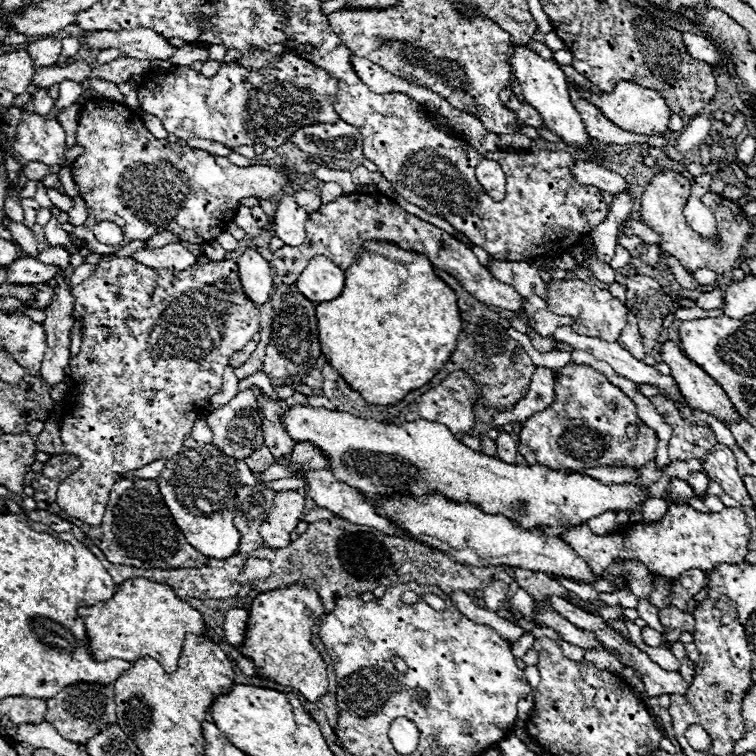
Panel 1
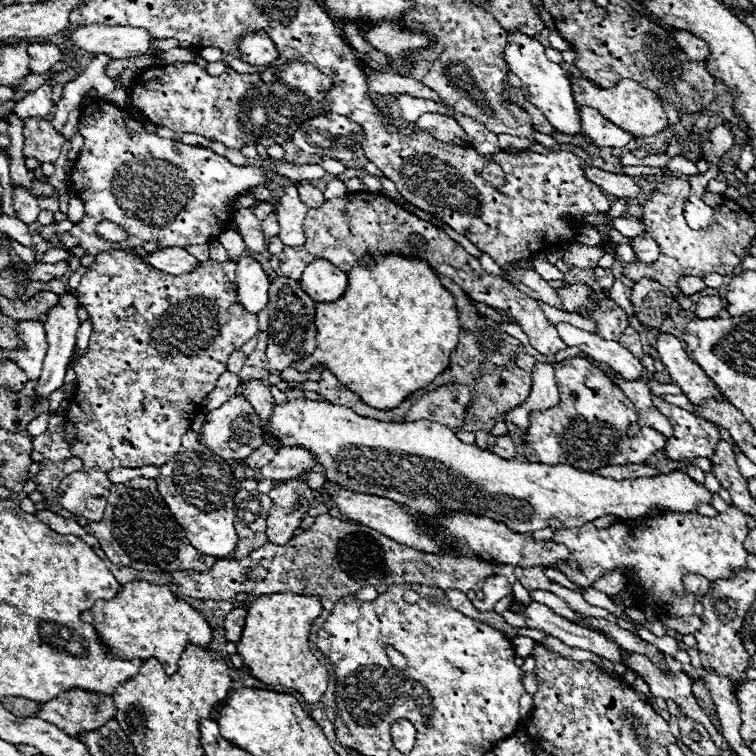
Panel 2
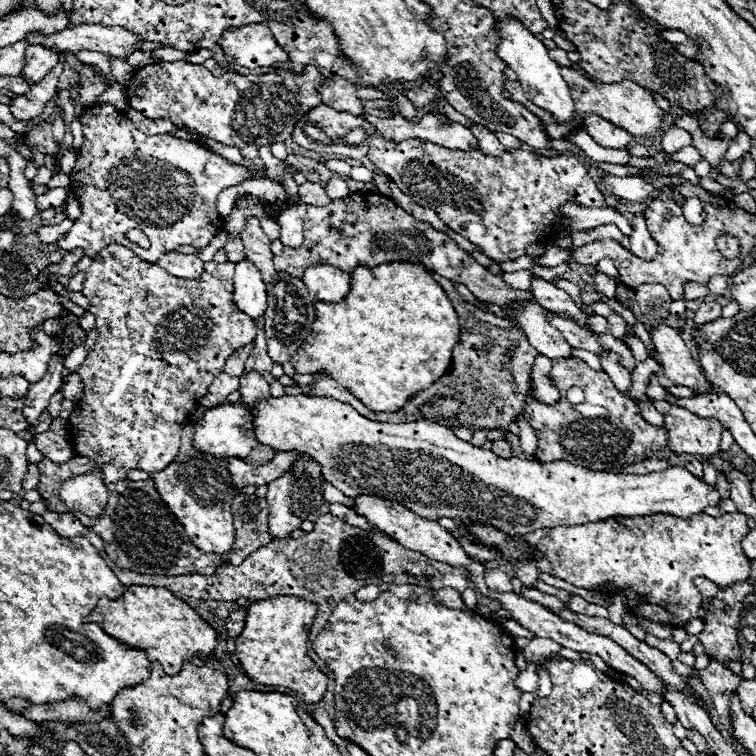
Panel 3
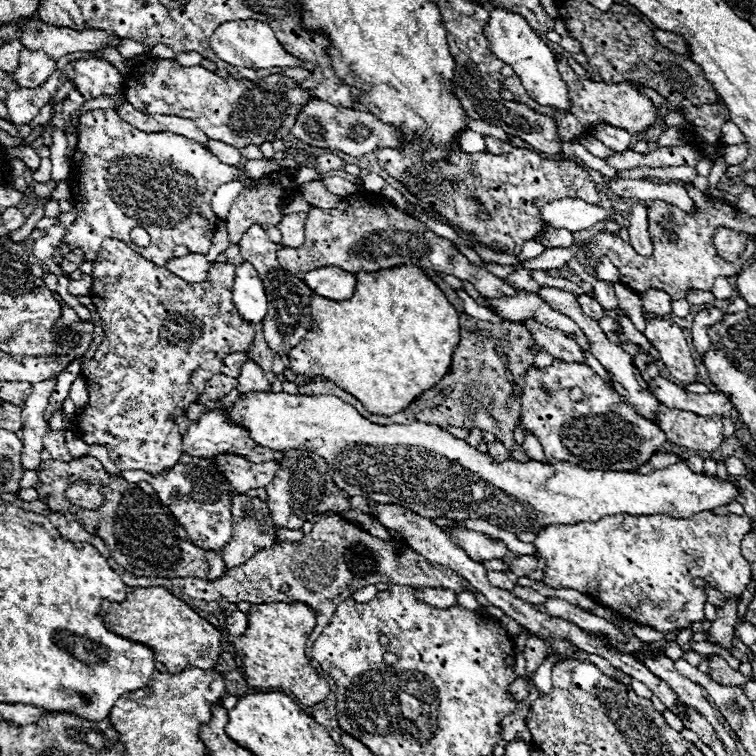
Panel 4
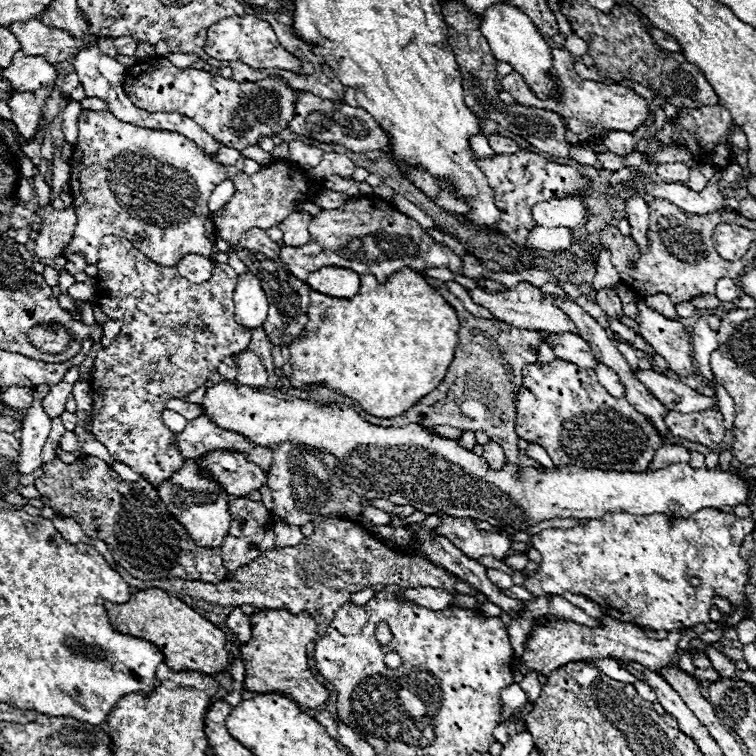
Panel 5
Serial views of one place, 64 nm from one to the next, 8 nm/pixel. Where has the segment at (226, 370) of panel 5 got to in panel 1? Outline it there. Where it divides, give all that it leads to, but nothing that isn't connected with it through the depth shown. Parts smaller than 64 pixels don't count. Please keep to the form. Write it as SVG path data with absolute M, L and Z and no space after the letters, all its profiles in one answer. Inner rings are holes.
M250 340L240 352L236 352L236 354L232 354L230 356L230 366L232 368L238 368L238 366L242 366L246 360L248 360L248 356L254 352L254 348L256 348L256 344L258 344L258 340Z

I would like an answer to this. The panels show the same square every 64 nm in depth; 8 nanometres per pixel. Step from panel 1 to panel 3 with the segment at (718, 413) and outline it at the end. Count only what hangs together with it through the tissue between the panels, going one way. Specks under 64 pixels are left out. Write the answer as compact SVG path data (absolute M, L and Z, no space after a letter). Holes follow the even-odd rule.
M658 324L650 330L650 338L656 346L664 374L672 382L676 382L680 386L692 386L696 390L696 394L712 392L712 386L704 378L698 362L694 362L686 342L674 328L670 328L666 324Z

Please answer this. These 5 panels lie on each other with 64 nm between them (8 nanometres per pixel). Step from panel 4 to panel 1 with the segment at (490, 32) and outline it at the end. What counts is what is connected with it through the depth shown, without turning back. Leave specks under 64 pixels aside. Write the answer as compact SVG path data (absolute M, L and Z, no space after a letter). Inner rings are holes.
M514 44L510 64L512 64L514 78L522 86L524 100L528 104L532 104L534 108L538 108L538 112L544 118L544 122L548 124L548 128L552 132L556 132L564 140L564 144L576 146L576 148L586 150L586 152L594 152L594 148L590 144L590 136L588 136L588 132L584 128L584 122L582 122L578 110L574 108L574 104L570 100L570 92L568 92L570 82L566 80L560 66L554 60L544 60L542 56L538 56L534 50L528 48L528 44Z

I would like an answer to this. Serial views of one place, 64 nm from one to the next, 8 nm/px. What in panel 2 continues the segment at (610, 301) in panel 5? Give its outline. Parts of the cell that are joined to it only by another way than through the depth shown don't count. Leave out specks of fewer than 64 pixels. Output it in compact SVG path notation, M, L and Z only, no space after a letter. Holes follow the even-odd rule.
M594 268L594 274L596 274L596 282L602 290L610 290L612 284L614 284L614 274L612 270L604 270L604 268Z

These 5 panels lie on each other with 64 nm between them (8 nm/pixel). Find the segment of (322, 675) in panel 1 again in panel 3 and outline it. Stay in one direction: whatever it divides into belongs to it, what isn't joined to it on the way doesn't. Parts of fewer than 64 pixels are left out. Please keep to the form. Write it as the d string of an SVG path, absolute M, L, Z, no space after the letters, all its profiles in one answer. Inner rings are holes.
M276 596L272 600L252 602L246 610L246 628L234 640L242 670L246 676L264 686L284 686L298 694L306 704L320 702L328 690L328 676L308 656L308 634L316 618L316 604L294 596Z

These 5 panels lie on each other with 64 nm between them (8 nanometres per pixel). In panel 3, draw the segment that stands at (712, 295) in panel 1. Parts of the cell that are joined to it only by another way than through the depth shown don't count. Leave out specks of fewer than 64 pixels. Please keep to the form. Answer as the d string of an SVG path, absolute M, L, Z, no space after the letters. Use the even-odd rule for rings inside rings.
M702 302L700 308L698 308L696 314L694 314L694 324L696 324L696 328L698 328L700 324L714 322L714 320L718 320L720 316L722 316L722 306L720 306L720 304L716 304L716 302Z

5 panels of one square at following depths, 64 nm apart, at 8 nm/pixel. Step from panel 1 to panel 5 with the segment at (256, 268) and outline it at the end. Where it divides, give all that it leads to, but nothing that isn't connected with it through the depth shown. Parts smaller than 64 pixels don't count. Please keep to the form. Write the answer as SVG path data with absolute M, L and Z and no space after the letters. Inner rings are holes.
M250 272L238 278L236 284L236 322L254 330L260 328L268 316L268 300L260 280Z

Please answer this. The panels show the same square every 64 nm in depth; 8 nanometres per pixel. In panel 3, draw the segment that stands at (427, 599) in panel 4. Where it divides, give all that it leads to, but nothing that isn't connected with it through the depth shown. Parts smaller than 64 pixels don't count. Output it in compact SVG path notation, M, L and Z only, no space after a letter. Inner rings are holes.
M440 588L440 590L432 590L432 598L438 602L438 604L444 604L448 608L460 608L460 610L466 610L462 598L460 598L460 592L452 592L452 588Z

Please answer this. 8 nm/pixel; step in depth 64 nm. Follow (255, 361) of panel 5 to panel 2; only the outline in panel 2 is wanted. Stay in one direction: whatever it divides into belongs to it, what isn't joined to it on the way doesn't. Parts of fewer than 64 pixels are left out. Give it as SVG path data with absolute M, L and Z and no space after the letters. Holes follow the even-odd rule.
M248 380L244 386L244 396L250 402L250 406L258 412L260 420L268 420L272 406L274 406L274 398L270 396L270 390L266 386L266 382L262 380Z

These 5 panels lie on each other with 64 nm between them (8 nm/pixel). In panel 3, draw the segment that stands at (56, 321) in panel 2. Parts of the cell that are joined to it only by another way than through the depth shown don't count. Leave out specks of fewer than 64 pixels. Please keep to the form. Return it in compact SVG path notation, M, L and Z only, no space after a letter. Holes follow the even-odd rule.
M54 356L52 364L48 364L48 376L44 376L44 380L30 386L30 392L28 392L28 396L24 400L24 408L22 408L28 426L32 426L40 420L40 414L46 410L52 394L56 394L60 390L62 370L64 370L64 364L62 364L60 356Z

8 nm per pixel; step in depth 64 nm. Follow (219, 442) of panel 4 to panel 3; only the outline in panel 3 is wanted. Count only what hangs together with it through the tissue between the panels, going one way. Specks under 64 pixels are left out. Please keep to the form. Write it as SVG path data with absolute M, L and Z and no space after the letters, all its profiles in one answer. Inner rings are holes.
M222 404L222 406L206 410L200 422L194 424L192 446L196 450L202 450L218 458L232 458L232 456L246 458L250 450L258 446L258 440L252 432L252 414L248 412L248 406L246 404Z

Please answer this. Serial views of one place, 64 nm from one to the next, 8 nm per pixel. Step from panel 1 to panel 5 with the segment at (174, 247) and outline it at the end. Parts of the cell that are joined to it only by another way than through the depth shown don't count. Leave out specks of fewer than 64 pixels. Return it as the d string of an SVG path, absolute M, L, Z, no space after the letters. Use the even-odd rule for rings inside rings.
M188 254L180 260L176 270L180 270L180 276L184 276L186 280L192 280L194 284L204 284L206 280L210 280L214 264L210 258L204 258L198 254Z

